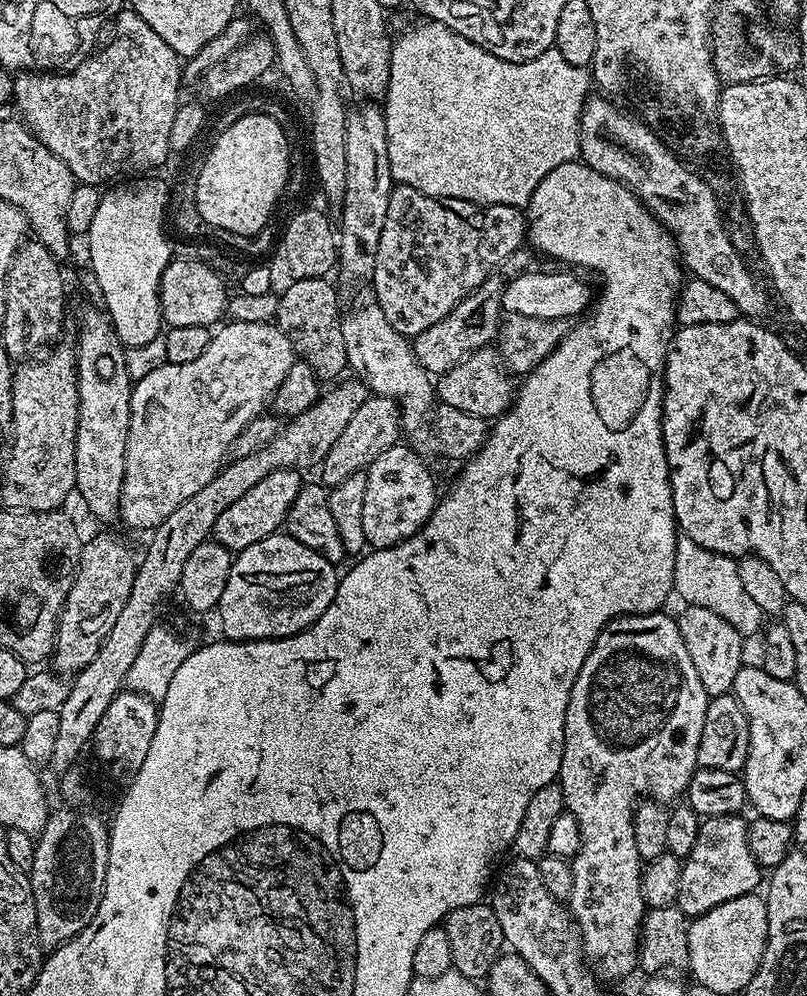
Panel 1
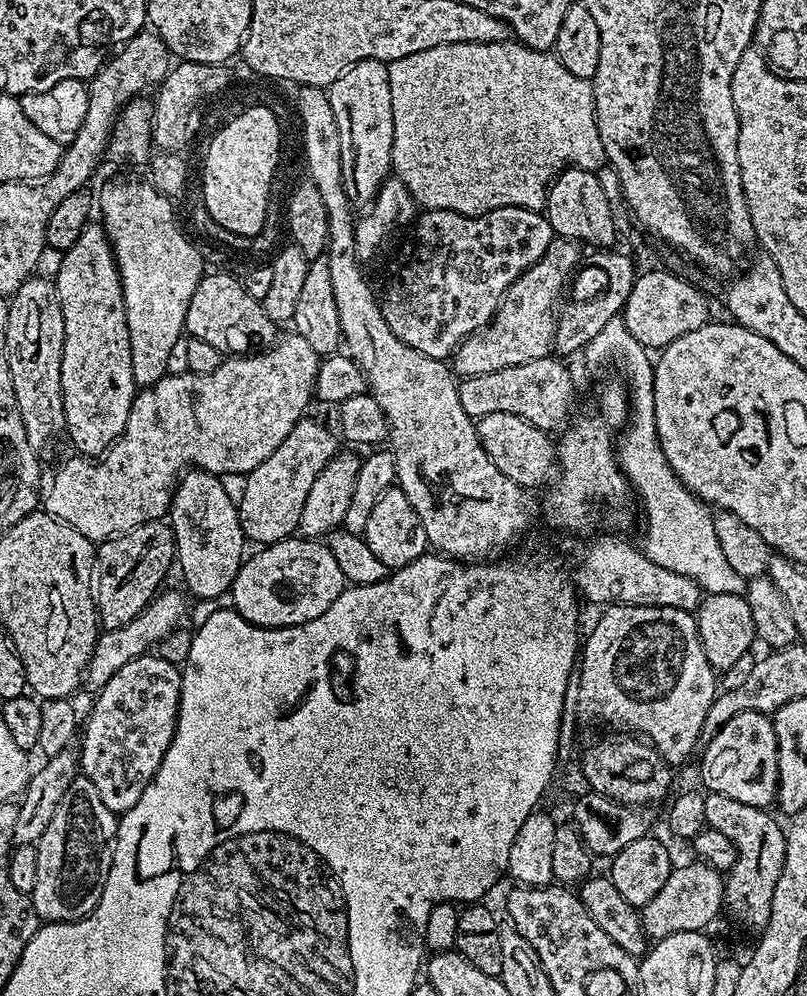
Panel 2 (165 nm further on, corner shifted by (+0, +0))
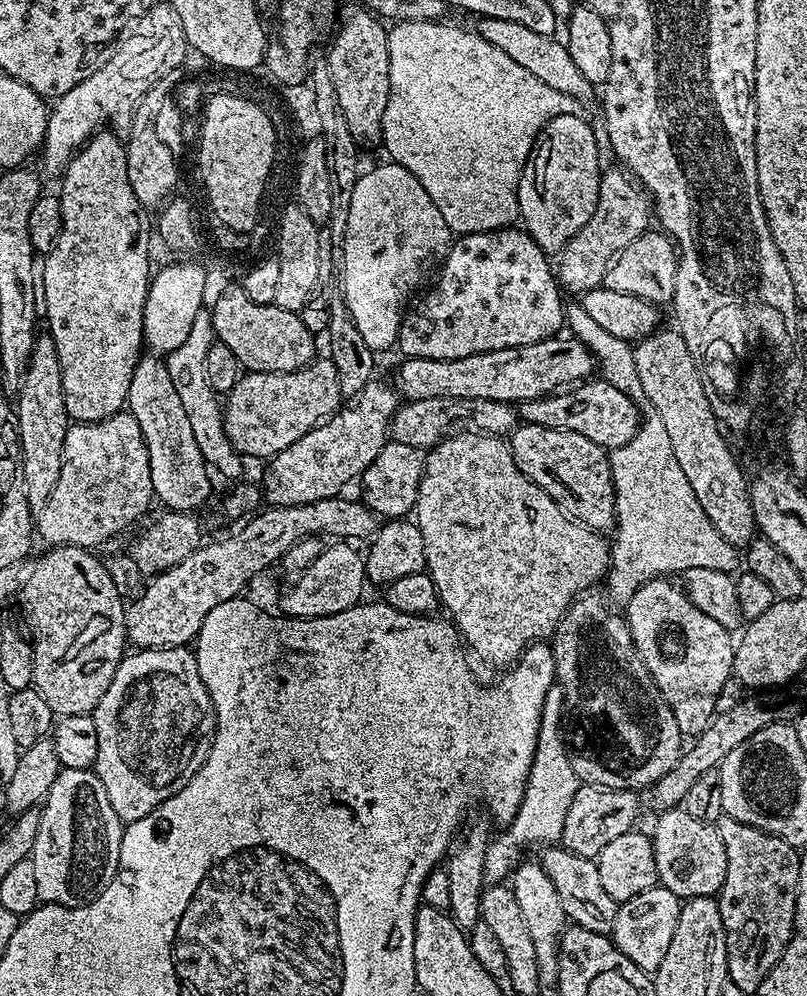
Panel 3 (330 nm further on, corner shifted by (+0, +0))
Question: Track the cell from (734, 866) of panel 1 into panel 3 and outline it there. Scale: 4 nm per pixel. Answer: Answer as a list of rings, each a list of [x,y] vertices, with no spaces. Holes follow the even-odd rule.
[[[658,884],[633,898],[623,900],[617,907],[610,938],[620,952],[626,954],[644,972],[655,973],[665,957],[673,928],[677,924],[680,900],[675,894]]]

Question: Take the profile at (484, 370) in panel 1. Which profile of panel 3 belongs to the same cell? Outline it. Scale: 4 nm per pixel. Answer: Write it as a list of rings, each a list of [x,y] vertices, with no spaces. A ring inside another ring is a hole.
[[[592,378],[579,386],[557,390],[551,396],[520,401],[518,416],[526,424],[574,430],[574,434],[582,434],[582,438],[590,438],[590,442],[611,450],[624,446],[640,428],[642,412],[636,408],[639,408],[637,403],[629,399],[625,392],[610,386],[602,378]]]

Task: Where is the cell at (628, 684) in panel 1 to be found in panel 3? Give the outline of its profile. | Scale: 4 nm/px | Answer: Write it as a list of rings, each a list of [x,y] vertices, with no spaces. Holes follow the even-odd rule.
[[[657,578],[643,584],[630,598],[626,607],[626,627],[632,639],[633,649],[652,681],[656,683],[661,698],[668,704],[676,719],[676,725],[685,737],[699,736],[715,713],[715,696],[733,675],[733,637],[729,629],[718,626],[714,618],[706,618],[698,606],[694,606],[683,587],[672,585],[668,578]]]

